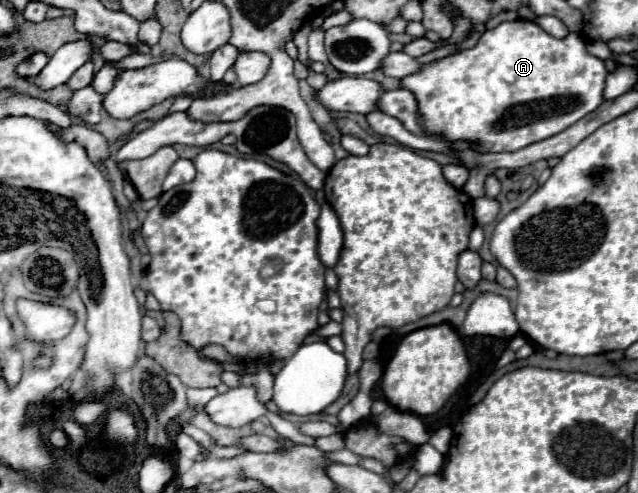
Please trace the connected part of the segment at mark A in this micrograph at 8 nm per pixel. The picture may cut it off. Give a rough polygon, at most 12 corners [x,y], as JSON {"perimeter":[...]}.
{"perimeter":[[537,22],[401,80],[425,130],[509,152],[603,104],[605,62]]}

